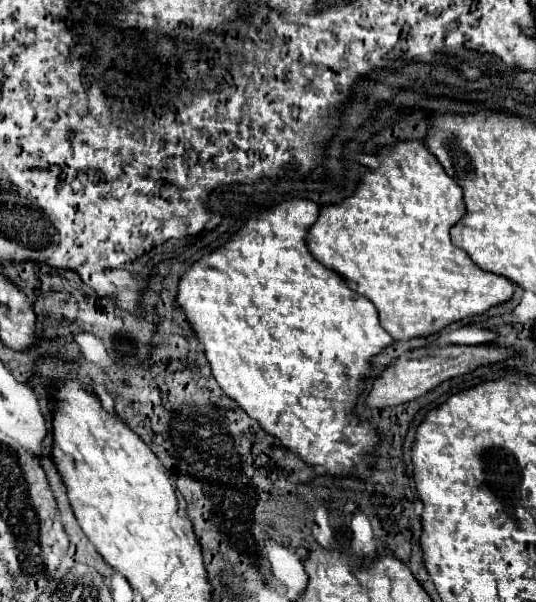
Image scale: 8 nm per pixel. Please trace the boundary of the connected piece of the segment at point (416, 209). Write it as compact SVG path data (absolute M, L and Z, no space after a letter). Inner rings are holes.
M409 139L387 147L387 151L377 151L375 157L379 167L363 173L353 195L341 203L323 205L319 209L319 217L305 237L311 255L327 269L339 273L353 291L373 301L381 327L387 329L393 339L407 341L437 333L451 321L485 313L489 307L511 299L513 285L507 277L483 271L463 249L451 243L449 229L463 217L465 205L461 187L443 171L435 155L431 155L421 141Z

